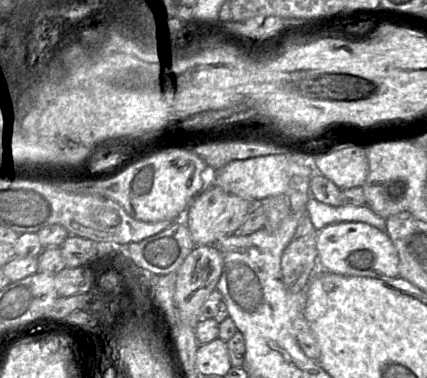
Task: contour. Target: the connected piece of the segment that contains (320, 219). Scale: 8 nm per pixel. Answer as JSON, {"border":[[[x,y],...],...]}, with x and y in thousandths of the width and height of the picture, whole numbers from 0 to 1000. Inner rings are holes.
{"border":[[[726,521],[719,534],[719,561],[745,611],[778,590],[838,585],[906,614],[904,579],[883,569],[862,542],[775,545]]]}

